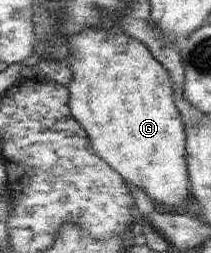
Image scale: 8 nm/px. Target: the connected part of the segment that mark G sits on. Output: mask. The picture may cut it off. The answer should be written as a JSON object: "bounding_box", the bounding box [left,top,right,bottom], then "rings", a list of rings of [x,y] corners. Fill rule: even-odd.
{"bounding_box":[67,27,189,209],"rings":[[[90,27],[91,31],[83,31],[81,35],[77,33],[75,37],[71,37],[69,43],[71,45],[69,51],[71,55],[67,58],[69,68],[73,71],[73,78],[71,82],[67,84],[70,91],[69,107],[73,117],[81,124],[81,127],[87,132],[93,149],[96,154],[108,163],[120,176],[129,183],[137,185],[139,189],[143,189],[151,199],[155,199],[158,202],[165,203],[175,209],[179,205],[185,205],[187,195],[189,195],[189,174],[188,163],[186,160],[186,128],[182,122],[180,111],[177,109],[174,100],[174,91],[172,86],[172,79],[168,69],[162,66],[162,63],[151,54],[150,49],[143,45],[138,39],[125,35],[121,29],[102,29],[102,27]]]}

